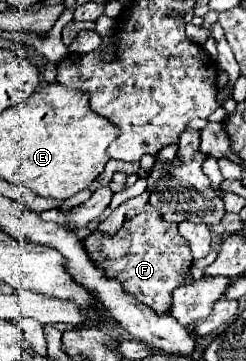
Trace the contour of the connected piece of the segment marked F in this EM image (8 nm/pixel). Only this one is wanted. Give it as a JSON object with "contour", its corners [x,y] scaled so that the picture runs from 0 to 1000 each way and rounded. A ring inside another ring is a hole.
{"contour":[[[622,584],[508,607],[500,629],[467,651],[419,651],[394,634],[362,640],[337,662],[337,684],[370,729],[411,745],[427,767],[484,778],[524,817],[646,873],[695,856],[695,812],[711,795],[744,789],[752,756],[785,729],[768,673],[720,645],[720,623],[703,629]]]}

